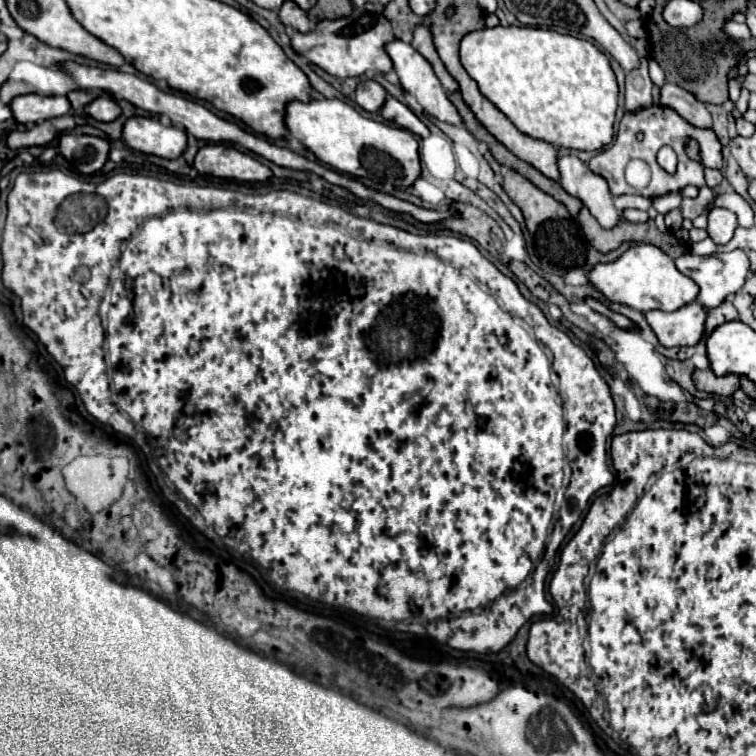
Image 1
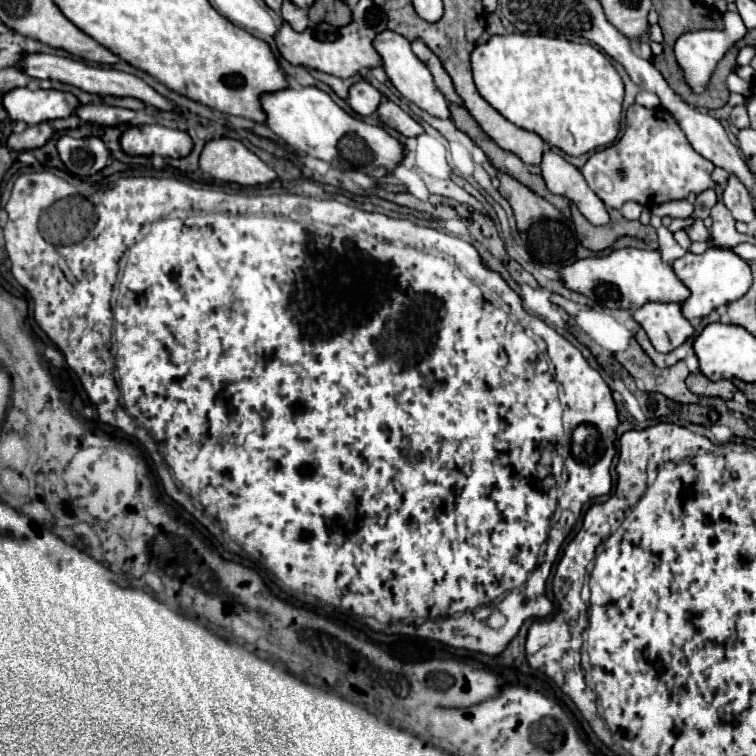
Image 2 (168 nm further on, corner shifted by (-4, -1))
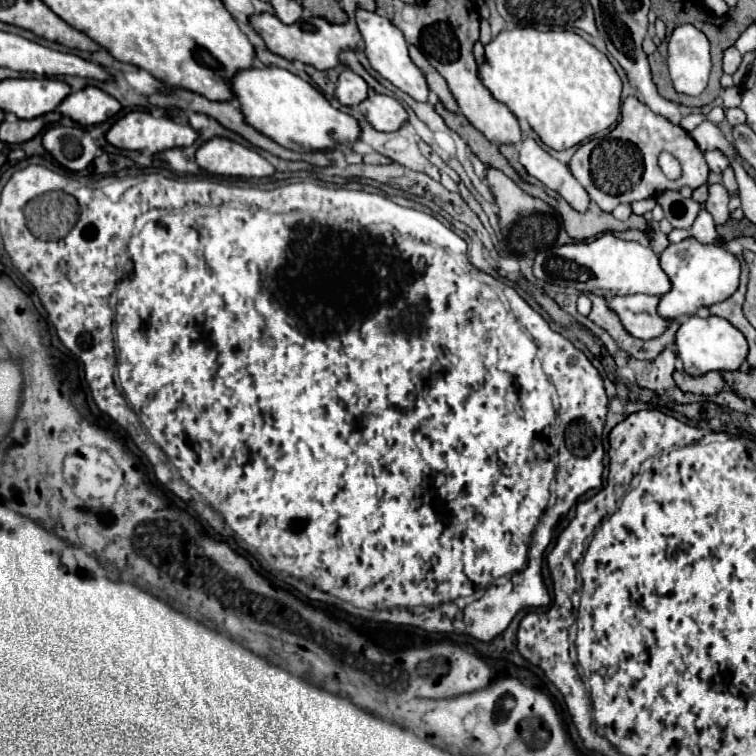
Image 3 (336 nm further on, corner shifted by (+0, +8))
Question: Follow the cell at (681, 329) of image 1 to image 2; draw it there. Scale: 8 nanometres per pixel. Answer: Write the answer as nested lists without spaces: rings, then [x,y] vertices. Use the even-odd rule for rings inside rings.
[[[649,302],[633,310],[631,316],[641,324],[657,352],[671,352],[693,334],[693,326],[683,318],[679,304]]]

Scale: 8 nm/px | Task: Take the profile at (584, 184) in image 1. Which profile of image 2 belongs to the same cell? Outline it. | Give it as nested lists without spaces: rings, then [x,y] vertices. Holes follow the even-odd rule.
[[[545,152],[541,160],[541,176],[547,184],[547,190],[571,200],[579,212],[595,226],[603,226],[609,220],[605,204],[595,196],[595,192],[587,186],[583,174],[565,162],[555,152]]]

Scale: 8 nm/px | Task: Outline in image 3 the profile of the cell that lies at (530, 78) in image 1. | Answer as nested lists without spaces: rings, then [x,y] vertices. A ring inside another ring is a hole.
[[[515,27],[501,31],[485,45],[485,63],[479,65],[479,79],[491,95],[509,107],[509,111],[525,119],[541,141],[551,149],[569,149],[605,129],[619,117],[621,79],[609,59],[577,33],[561,27]]]

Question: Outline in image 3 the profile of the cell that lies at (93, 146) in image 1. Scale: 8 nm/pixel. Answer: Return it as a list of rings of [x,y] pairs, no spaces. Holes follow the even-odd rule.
[[[51,127],[43,135],[43,147],[69,171],[85,169],[97,155],[97,143],[83,127]]]

